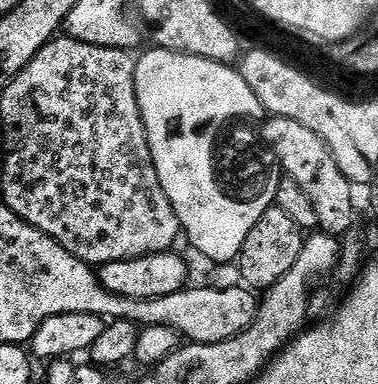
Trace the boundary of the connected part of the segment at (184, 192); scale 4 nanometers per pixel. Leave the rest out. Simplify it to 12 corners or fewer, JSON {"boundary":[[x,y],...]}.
{"boundary":[[153,47],[136,92],[186,240],[241,255],[269,209],[214,183],[219,120],[253,112],[235,67]]}

